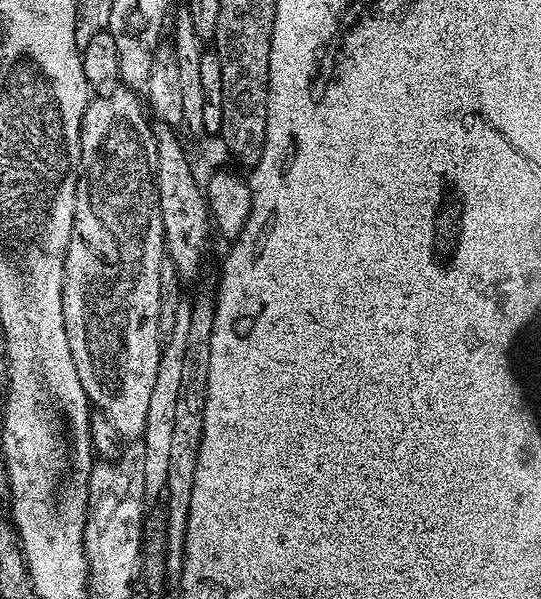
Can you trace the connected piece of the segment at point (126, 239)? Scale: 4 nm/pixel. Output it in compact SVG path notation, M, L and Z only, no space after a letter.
M119 90L97 94L100 95L97 99L96 96L89 98L80 122L80 180L76 186L72 236L64 262L62 305L78 381L82 381L82 389L86 389L89 404L104 410L107 426L121 440L136 441L146 429L150 393L158 374L157 356L161 341L157 304L166 250L156 184L158 153L154 127L152 123L148 124L149 116L142 103L140 108L136 100L139 99L137 92Z

